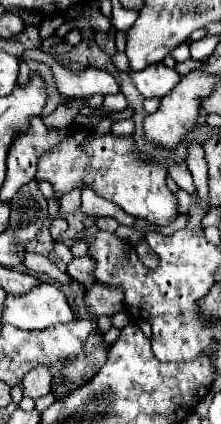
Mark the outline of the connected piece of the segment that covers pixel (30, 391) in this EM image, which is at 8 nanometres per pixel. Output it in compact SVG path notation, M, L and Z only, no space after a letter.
M40 366L40 368L34 368L24 380L24 396L30 396L30 398L40 398L44 394L50 392L52 388L52 372L46 368L46 366Z

